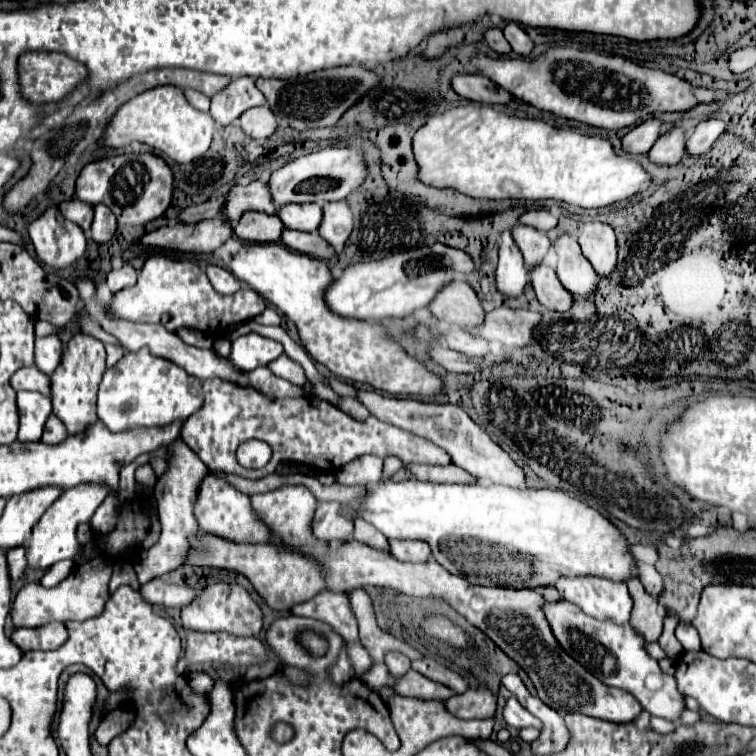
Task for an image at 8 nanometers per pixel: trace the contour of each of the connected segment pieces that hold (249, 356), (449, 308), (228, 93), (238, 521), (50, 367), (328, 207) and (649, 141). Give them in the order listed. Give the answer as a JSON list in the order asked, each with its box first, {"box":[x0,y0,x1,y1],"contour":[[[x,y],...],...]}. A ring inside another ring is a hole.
[{"box":[230,332,282,372],"contour":[[[250,332],[232,342],[230,360],[236,368],[250,372],[258,366],[266,366],[268,362],[276,360],[280,354],[282,354],[282,344]]]},{"box":[428,278,484,328],"contour":[[[458,278],[438,290],[428,310],[434,318],[462,328],[474,328],[484,320],[484,310],[476,292]]]},{"box":[210,78,266,124],"contour":[[[236,78],[226,86],[226,90],[212,96],[210,114],[218,124],[232,124],[236,118],[240,118],[242,112],[254,106],[264,106],[266,98],[264,94],[254,86],[254,78]]]},{"box":[194,474,294,552],"contour":[[[208,474],[208,478],[202,482],[202,490],[198,492],[194,514],[198,516],[198,524],[204,532],[210,532],[218,538],[224,538],[228,542],[250,542],[250,544],[274,544],[278,550],[294,552],[292,546],[284,544],[280,538],[276,538],[270,528],[258,518],[256,510],[250,504],[250,498],[242,492],[238,492],[234,486],[224,482],[222,478],[216,478]]]},{"box":[34,336,62,376],"contour":[[[46,336],[46,338],[36,338],[36,352],[34,352],[34,366],[42,370],[46,376],[50,376],[56,366],[60,364],[62,356],[62,344],[58,336]]]},{"box":[318,200,354,252],"contour":[[[346,200],[324,204],[324,218],[318,232],[328,244],[336,248],[336,252],[342,252],[352,226],[354,226],[354,216],[350,214],[350,206]]]},{"box":[622,118,662,154],"contour":[[[648,118],[644,120],[640,126],[632,128],[624,138],[622,138],[622,146],[626,152],[630,154],[646,154],[652,144],[658,140],[660,136],[660,128],[662,122],[658,118]]]}]

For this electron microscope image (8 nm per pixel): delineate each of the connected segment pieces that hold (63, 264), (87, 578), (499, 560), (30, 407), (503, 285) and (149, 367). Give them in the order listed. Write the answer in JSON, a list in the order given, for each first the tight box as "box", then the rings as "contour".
[{"box":[28,206,86,268],"contour":[[[50,206],[28,226],[36,256],[50,268],[68,268],[86,252],[86,236],[78,224],[62,218],[56,206]]]},{"box":[12,556,112,628],"contour":[[[96,556],[86,566],[76,566],[72,574],[54,588],[44,588],[36,582],[26,584],[12,606],[12,622],[18,628],[38,628],[48,622],[70,622],[70,620],[88,620],[104,610],[108,600],[108,580],[112,574],[112,562],[106,556]]]},{"box":[340,480,632,588],"contour":[[[382,480],[378,484],[366,486],[364,496],[358,502],[358,508],[350,504],[342,504],[340,514],[348,520],[362,518],[364,522],[372,524],[376,530],[380,530],[388,540],[422,540],[430,546],[432,556],[440,566],[444,566],[450,574],[466,578],[470,584],[480,584],[480,586],[506,586],[506,588],[536,588],[536,586],[548,586],[554,584],[554,578],[560,576],[602,576],[610,580],[628,580],[632,576],[632,556],[626,540],[622,534],[594,508],[586,506],[584,502],[566,496],[560,490],[548,490],[548,488],[508,488],[508,486],[482,486],[482,484],[432,484],[432,482],[420,482],[420,480],[404,480],[404,482],[392,482],[392,480]]]},{"box":[17,392,52,442],"contour":[[[18,392],[18,410],[20,430],[17,433],[17,440],[20,442],[40,440],[44,424],[52,414],[50,396],[38,392]]]},{"box":[496,230,528,296],"contour":[[[510,230],[500,234],[500,260],[496,268],[496,288],[506,296],[522,294],[528,282],[528,270],[522,262],[522,254],[512,240]]]},{"box":[98,350,202,432],"contour":[[[148,350],[124,354],[116,366],[108,368],[98,390],[98,418],[112,432],[134,428],[164,428],[176,420],[184,422],[202,408],[202,384],[196,376],[168,362],[152,356]]]}]

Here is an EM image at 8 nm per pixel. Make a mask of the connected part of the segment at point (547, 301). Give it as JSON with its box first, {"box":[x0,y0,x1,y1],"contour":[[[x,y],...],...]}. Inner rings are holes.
{"box":[530,264,572,312],"contour":[[[540,264],[538,268],[530,270],[530,280],[532,280],[532,288],[538,296],[538,302],[550,310],[556,312],[566,312],[572,304],[572,296],[570,292],[564,290],[564,286],[558,282],[558,276],[554,272],[554,268]]]}

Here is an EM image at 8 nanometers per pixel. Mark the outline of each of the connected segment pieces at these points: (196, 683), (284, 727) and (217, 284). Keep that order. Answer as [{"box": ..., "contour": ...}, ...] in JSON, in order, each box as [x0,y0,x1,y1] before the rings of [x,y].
[{"box":[188,672,214,696],"contour":[[[194,672],[188,676],[188,686],[192,688],[194,694],[202,694],[202,696],[210,696],[212,688],[214,688],[214,680],[208,674],[200,674]]]},{"box":[272,722,292,742],"contour":[[[286,722],[274,724],[274,728],[272,728],[272,738],[274,738],[276,742],[288,742],[290,736],[292,736],[292,726],[290,726],[290,724],[286,724]]]},{"box":[206,266,242,294],"contour":[[[208,266],[206,274],[208,274],[214,290],[220,294],[234,294],[242,288],[242,284],[228,270],[224,270],[220,266]]]}]

